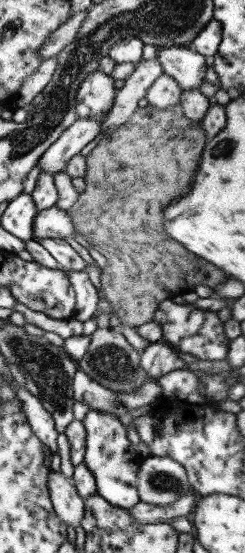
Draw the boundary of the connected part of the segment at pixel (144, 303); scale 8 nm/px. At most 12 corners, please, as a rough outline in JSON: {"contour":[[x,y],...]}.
{"contour":[[149,104],[85,159],[74,231],[121,324],[221,271],[169,241],[206,136]]}

